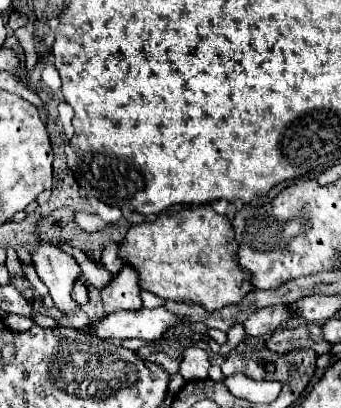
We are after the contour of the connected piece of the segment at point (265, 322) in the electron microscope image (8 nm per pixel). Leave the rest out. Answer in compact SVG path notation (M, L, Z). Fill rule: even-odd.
M279 303L273 307L259 309L243 325L245 325L247 337L261 337L265 333L275 331L277 327L281 327L281 323L287 323L287 321L299 321L299 315L287 315L287 305Z

